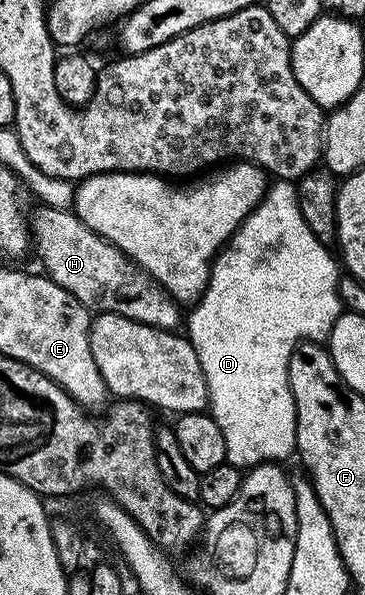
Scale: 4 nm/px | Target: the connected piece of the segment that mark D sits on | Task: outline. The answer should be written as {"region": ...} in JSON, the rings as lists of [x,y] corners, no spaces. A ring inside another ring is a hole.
{"region":[[[273,181],[268,184],[265,196],[261,203],[241,223],[241,228],[233,234],[233,238],[225,244],[217,253],[213,261],[213,268],[207,281],[207,289],[201,294],[201,298],[192,304],[190,313],[187,315],[187,338],[192,343],[195,353],[199,357],[199,365],[203,369],[203,377],[207,381],[209,390],[208,410],[213,419],[223,429],[223,441],[227,441],[227,462],[232,467],[252,469],[260,467],[262,463],[282,461],[297,450],[297,418],[295,417],[295,401],[289,388],[289,362],[291,353],[303,342],[324,344],[328,340],[335,321],[343,313],[341,298],[337,292],[337,281],[339,278],[339,263],[329,252],[330,248],[311,233],[307,221],[303,221],[303,213],[299,213],[299,201],[297,200],[297,185],[293,181]]]}

